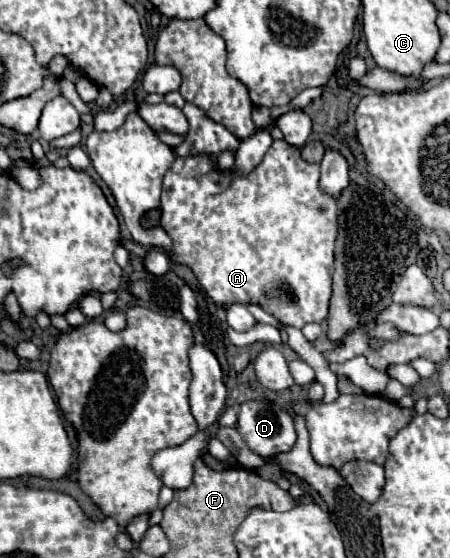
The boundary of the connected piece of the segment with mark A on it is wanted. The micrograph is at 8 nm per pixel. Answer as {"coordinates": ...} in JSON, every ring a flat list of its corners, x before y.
{"coordinates":[[284,139,274,141,270,149,266,151,262,163,246,177,236,177,232,173,218,173,210,159,204,157,188,157,188,159,178,159,170,167,170,171,164,177,164,187,162,187,162,219,160,219,162,229,170,235,174,249,172,249,172,261,188,265,204,291,216,301,218,305,232,305,232,303,258,303,264,311,272,313,278,317,282,323,292,325,302,329,306,323,322,323,328,315,328,299,332,293,330,287,330,277,334,271,334,239,338,231,338,209,336,209,336,197,320,191,320,165,318,163,308,163,302,159,300,149,288,145]]}

